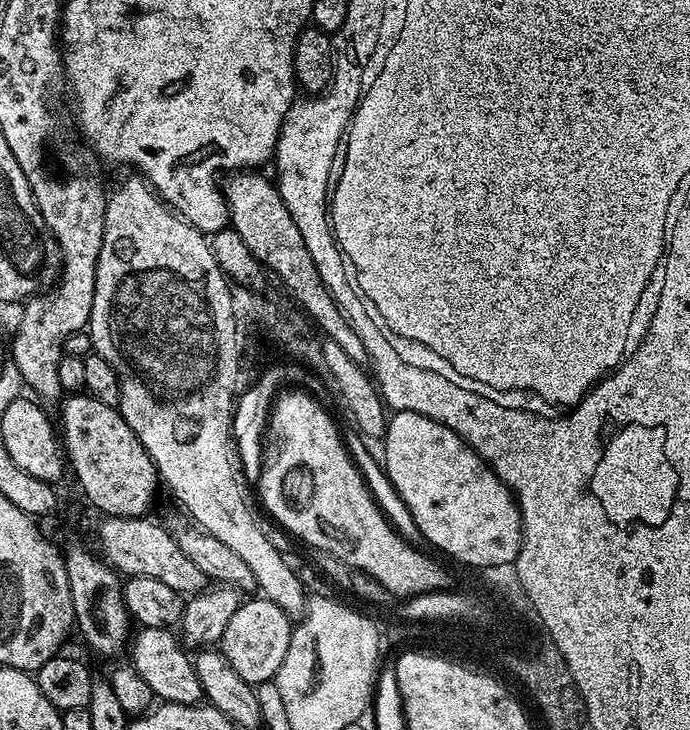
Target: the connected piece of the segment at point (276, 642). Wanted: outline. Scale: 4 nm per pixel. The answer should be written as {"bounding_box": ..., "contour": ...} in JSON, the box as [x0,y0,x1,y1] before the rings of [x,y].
{"bounding_box":[218,598,293,686],"contour":[[[248,598],[238,610],[234,610],[234,618],[226,622],[218,650],[226,658],[226,662],[230,662],[238,678],[250,685],[261,686],[267,680],[269,683],[282,666],[282,658],[286,658],[286,650],[290,646],[293,627],[290,617],[278,610],[274,602],[263,598]]]}

